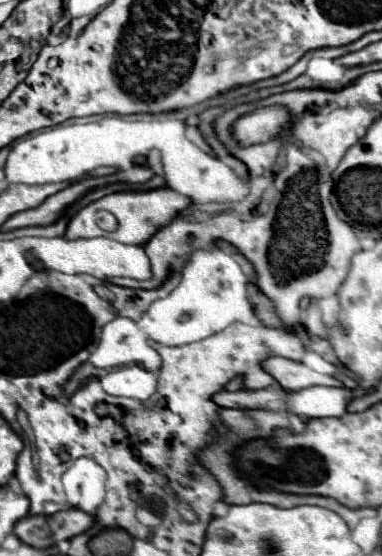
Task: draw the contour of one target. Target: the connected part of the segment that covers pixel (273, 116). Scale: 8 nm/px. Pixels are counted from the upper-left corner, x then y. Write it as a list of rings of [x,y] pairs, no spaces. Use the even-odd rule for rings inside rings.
[[[267,107],[257,109],[253,113],[247,113],[239,117],[233,125],[233,135],[241,145],[253,145],[253,143],[265,143],[277,133],[281,133],[281,127],[289,121],[289,115],[283,107]]]

